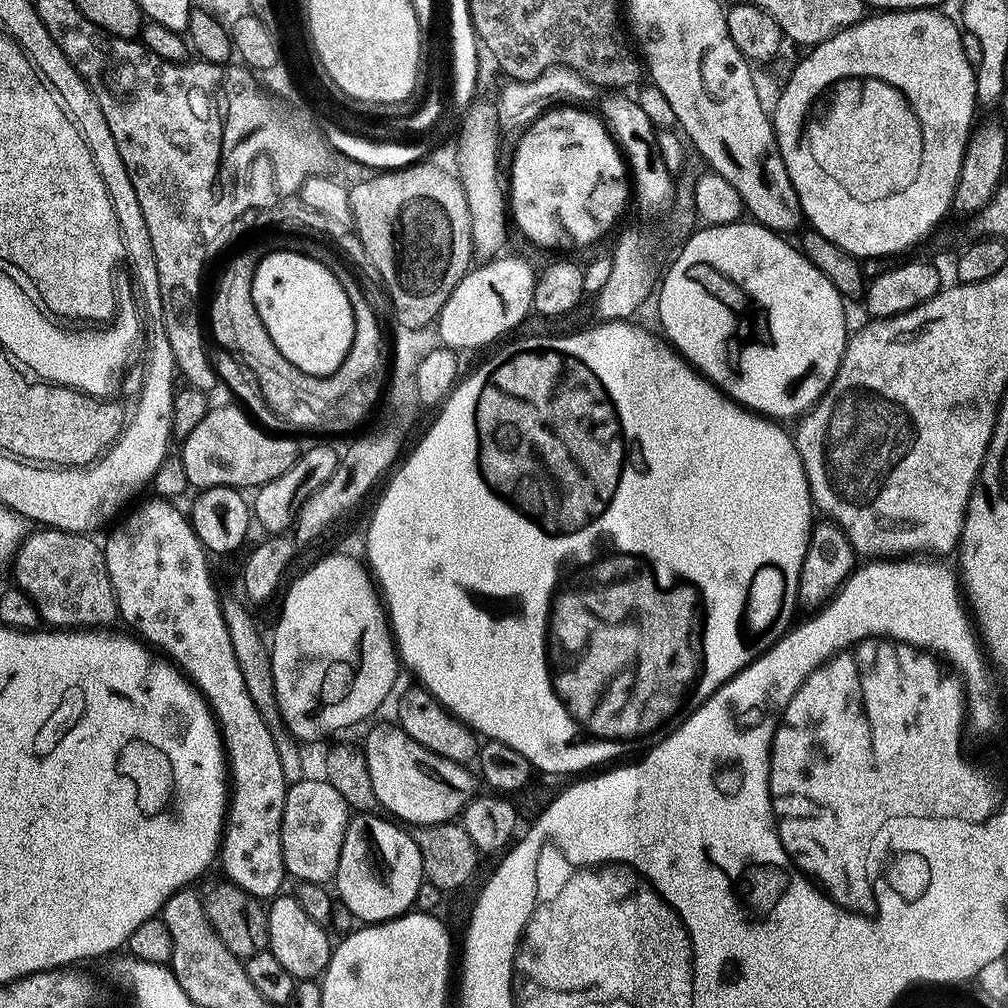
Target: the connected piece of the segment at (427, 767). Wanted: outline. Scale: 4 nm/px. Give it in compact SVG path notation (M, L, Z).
M395 723L374 725L364 736L362 755L370 792L372 788L377 802L389 817L405 825L455 821L477 795L477 777L473 773L472 777L465 765L426 750L426 746L414 742L414 738L407 736Z

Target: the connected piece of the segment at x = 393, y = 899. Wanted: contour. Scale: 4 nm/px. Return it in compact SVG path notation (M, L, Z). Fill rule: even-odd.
M355 813L349 819L334 877L334 890L341 905L364 924L380 923L405 914L413 907L418 886L424 882L421 851L415 837L391 819L381 817Z

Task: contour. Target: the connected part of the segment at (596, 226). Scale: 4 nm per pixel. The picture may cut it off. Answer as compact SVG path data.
M556 106L549 107L541 112L535 121L529 124L515 141L516 153L512 156L512 177L506 180L506 199L511 223L529 240L532 244L537 244L540 248L572 248L577 244L584 248L587 244L592 244L595 240L600 240L616 223L620 220L620 215L624 212L624 207L630 204L630 173L625 161L625 155L619 145L612 139L611 133L603 119L594 111L587 112L584 106Z

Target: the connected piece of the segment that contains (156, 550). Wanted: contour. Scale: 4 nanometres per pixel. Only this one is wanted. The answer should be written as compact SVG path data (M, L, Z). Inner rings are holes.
M151 499L140 505L102 544L107 573L114 586L117 613L121 621L134 628L146 644L166 655L191 681L206 704L212 707L209 709L220 725L220 739L230 777L228 814L220 841L218 864L224 867L228 875L225 876L227 883L237 884L251 896L272 898L283 889L280 887L286 881L280 835L282 810L286 806L290 782L282 770L282 758L278 758L278 746L272 737L272 729L246 690L246 678L242 678L223 616L222 598L218 596L212 580L208 552L195 534L190 520L175 507L175 503L167 499Z

